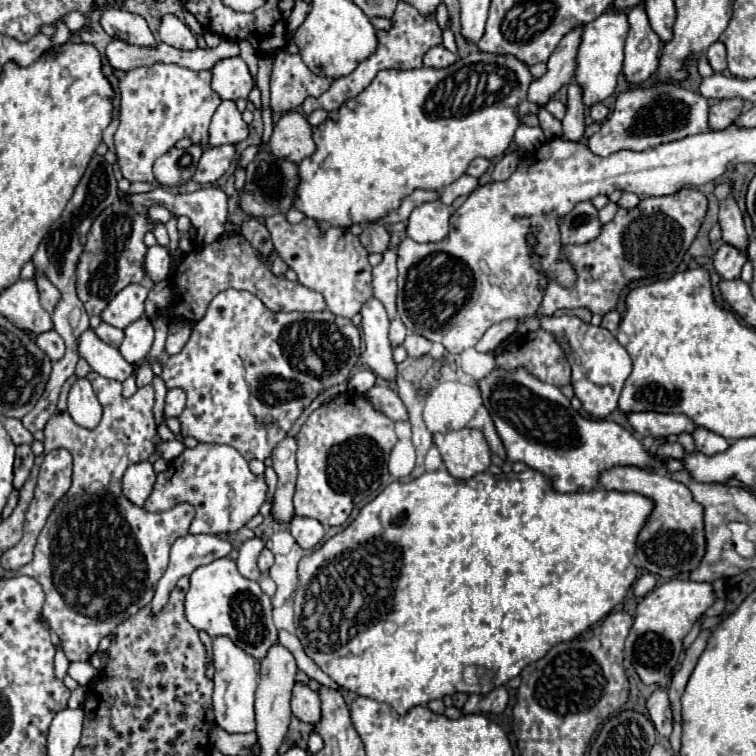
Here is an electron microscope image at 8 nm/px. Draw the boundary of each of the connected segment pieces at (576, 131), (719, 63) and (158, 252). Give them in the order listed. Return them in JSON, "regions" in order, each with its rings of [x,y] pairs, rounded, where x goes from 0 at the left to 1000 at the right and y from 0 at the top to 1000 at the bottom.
{"regions":[[[[757,107],[751,112],[751,149],[743,157],[746,184],[770,187],[772,179],[772,136],[770,136],[770,115]]],[[[955,54],[942,57],[939,65],[934,67],[934,73],[937,73],[939,86],[942,86],[942,91],[944,91],[947,97],[952,97],[952,94],[960,91],[960,62],[958,62]]],[[[214,324],[198,327],[196,335],[193,335],[193,364],[204,374],[209,374],[209,372],[220,369],[222,356],[225,356],[225,332],[222,332],[222,327],[214,327]]]]}

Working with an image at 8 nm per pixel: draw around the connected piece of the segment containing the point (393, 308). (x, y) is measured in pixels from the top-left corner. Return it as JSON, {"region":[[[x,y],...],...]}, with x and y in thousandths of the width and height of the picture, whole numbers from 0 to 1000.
{"region":[[[525,327],[513,329],[508,335],[508,345],[503,351],[497,351],[495,358],[492,358],[495,393],[511,406],[516,422],[521,422],[525,418],[525,331]]]}

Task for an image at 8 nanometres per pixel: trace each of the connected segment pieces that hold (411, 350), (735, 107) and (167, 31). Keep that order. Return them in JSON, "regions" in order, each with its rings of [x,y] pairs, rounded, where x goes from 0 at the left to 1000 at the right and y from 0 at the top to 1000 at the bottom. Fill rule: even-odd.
{"regions":[[[[542,440],[534,448],[534,459],[537,459],[537,464],[540,464],[542,472],[558,472],[558,470],[563,470],[569,464],[571,454],[563,446],[558,446],[558,443]]],[[[955,131],[950,136],[944,136],[939,142],[939,152],[937,152],[937,168],[942,173],[950,171],[960,171],[966,163],[974,160],[974,155],[981,147],[981,131]]],[[[217,20],[212,38],[209,38],[209,49],[235,65],[246,65],[254,67],[262,62],[262,54],[257,49],[257,44],[249,38],[249,33],[243,28],[238,28],[233,20]]]]}

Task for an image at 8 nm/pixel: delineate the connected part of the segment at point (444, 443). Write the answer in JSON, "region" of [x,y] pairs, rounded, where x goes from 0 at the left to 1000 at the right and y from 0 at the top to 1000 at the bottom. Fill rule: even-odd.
{"region":[[[606,567],[577,573],[574,586],[590,620],[603,634],[622,634],[648,618],[648,591],[632,567]]]}

